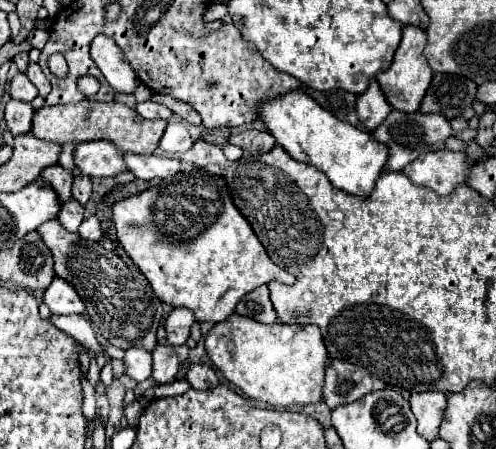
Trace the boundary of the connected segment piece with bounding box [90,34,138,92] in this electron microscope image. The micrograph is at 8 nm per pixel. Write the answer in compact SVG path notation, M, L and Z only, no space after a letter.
M98 34L90 44L90 56L116 92L136 90L138 78L112 38Z

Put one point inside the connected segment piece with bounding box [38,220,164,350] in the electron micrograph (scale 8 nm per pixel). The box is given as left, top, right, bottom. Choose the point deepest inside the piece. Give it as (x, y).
(119, 300)

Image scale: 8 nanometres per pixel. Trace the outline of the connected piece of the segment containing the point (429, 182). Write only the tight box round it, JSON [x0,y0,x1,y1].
[404,150,470,196]

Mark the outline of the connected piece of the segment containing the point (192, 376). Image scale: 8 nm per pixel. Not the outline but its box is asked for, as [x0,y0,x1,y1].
[186,364,220,390]

